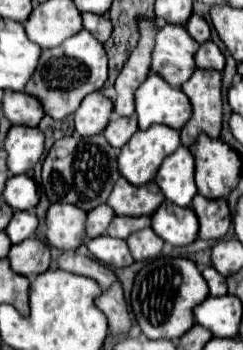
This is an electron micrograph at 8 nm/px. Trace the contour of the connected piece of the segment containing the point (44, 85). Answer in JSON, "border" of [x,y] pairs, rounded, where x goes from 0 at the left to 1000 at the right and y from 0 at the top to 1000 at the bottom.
{"border":[[[333,86],[309,103],[276,109],[259,126],[202,143],[169,143],[160,183],[119,234],[103,240],[103,269],[144,274],[169,291],[193,331],[210,331],[218,343],[259,343],[325,309],[333,286],[358,269],[416,257],[432,229],[440,154],[424,143],[424,126],[391,114],[358,86]]]}

